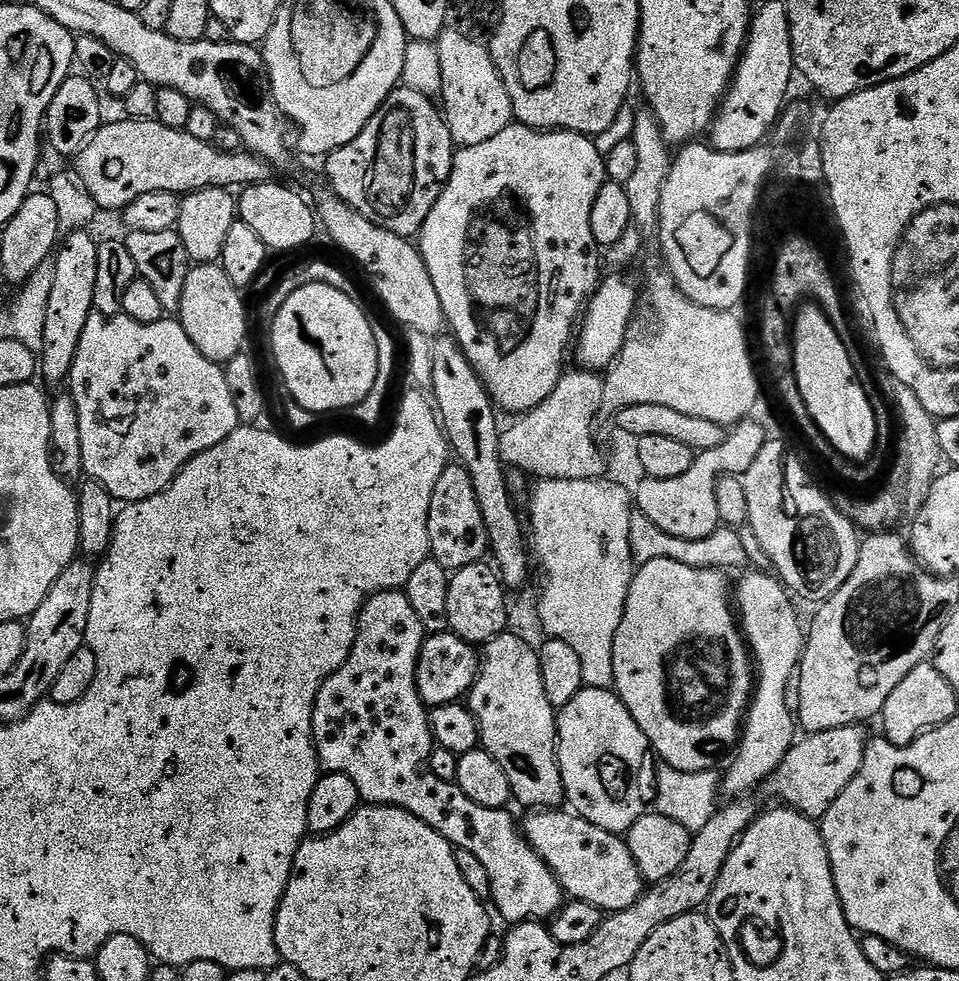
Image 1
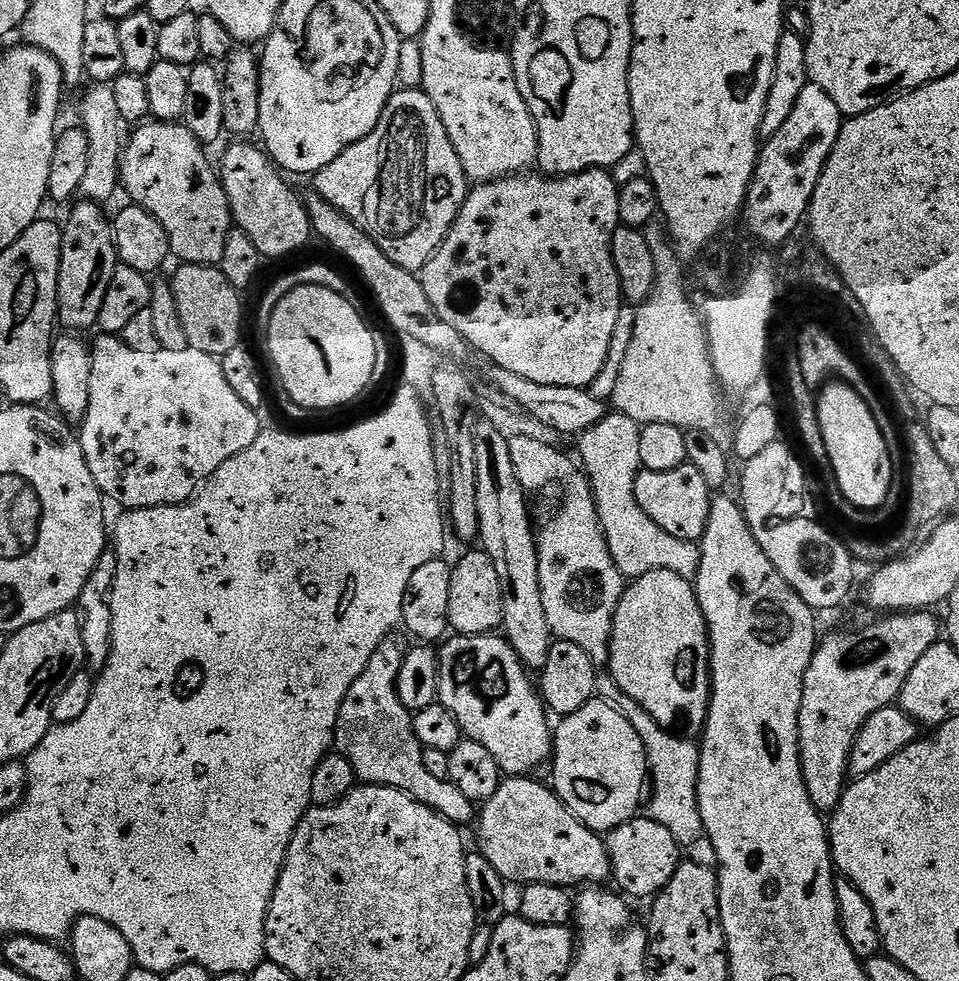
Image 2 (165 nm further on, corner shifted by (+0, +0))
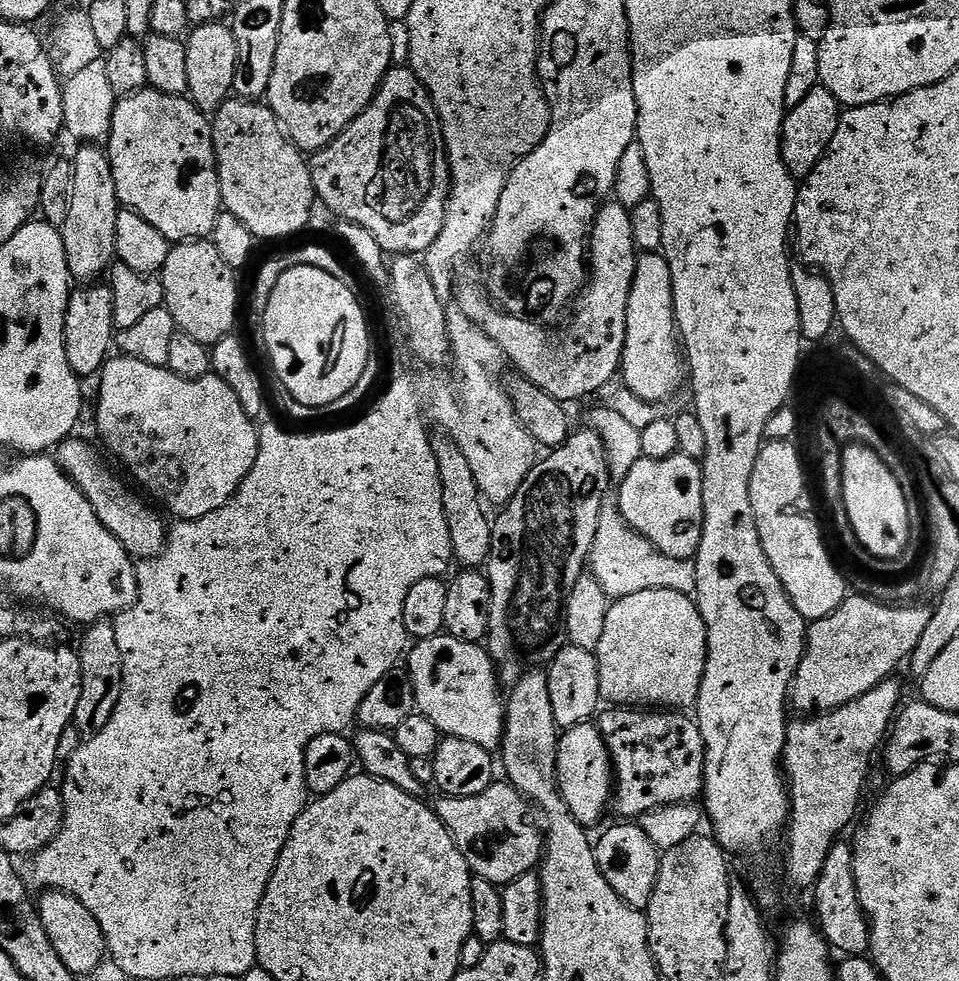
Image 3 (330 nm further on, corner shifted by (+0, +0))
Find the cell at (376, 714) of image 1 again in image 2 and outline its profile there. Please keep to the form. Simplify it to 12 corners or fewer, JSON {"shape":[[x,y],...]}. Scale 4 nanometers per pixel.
{"shape":[[385,642],[348,692],[334,748],[357,781],[405,792],[457,826],[474,805],[423,764]]}

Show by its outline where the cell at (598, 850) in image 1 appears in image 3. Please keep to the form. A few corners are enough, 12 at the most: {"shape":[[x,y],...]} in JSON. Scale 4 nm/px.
{"shape":[[496,780],[434,811],[473,875],[503,886],[541,863],[527,801]]}

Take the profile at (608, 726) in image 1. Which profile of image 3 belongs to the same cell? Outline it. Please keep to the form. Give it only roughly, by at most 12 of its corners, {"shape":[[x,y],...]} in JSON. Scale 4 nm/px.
{"shape":[[589,722],[560,737],[558,782],[591,826],[614,796],[612,755]]}

